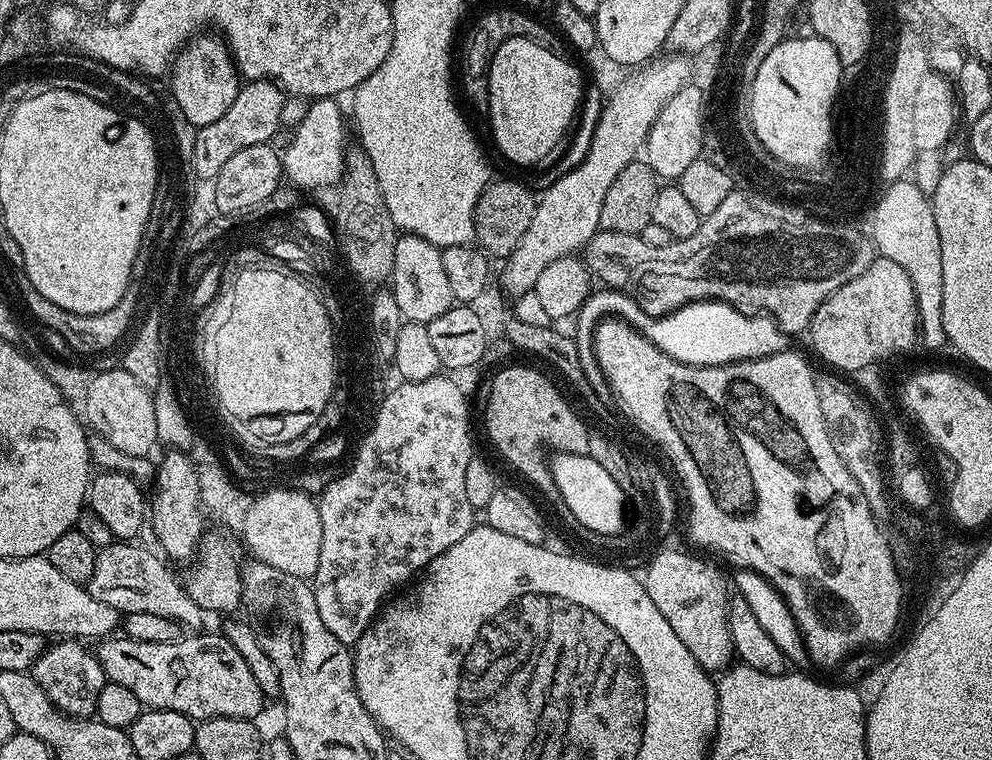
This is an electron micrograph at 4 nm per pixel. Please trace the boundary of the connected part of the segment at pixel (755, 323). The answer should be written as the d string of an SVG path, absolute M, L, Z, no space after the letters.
M601 287L590 292L584 305L574 316L574 339L579 357L584 358L591 353L593 332L602 321L609 318L626 322L650 342L654 342L658 350L670 354L670 358L683 364L733 364L736 360L757 360L763 356L773 356L789 351L790 348L789 333L763 314L739 312L728 304L705 302L688 304L666 316L651 316L646 314L646 310L642 310L642 306L638 306L638 302L634 302L634 298L612 288Z

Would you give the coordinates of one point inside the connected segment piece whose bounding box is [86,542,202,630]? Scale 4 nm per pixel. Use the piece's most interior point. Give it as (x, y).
(132, 579)

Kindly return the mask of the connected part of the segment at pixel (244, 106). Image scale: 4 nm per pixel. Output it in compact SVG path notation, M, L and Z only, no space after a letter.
M273 80L247 81L234 98L234 102L230 102L230 110L226 110L226 114L222 114L222 118L218 118L218 122L210 122L210 126L201 128L196 133L192 164L193 170L197 172L198 180L200 182L205 182L205 180L208 180L208 182L215 181L217 174L222 170L222 166L226 162L230 162L230 158L234 158L234 154L238 154L238 150L246 150L246 146L269 143L273 139L271 136L276 131L281 131L280 119L282 118L282 108L285 99L285 93L280 85Z

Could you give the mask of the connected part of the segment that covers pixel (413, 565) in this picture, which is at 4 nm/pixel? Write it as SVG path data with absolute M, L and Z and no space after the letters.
M438 374L434 378L426 378L424 382L397 383L397 388L383 397L371 417L373 420L368 428L371 436L368 436L366 443L363 444L360 463L352 470L352 475L348 477L337 475L336 479L330 482L328 489L318 497L322 520L322 551L318 554L318 570L310 577L310 583L314 602L318 602L318 614L322 617L322 623L326 625L326 630L330 630L330 634L334 634L334 638L338 638L338 642L349 646L357 644L365 630L372 626L382 605L393 595L391 592L399 584L407 585L409 583L407 580L412 575L415 577L423 573L430 561L438 558L438 554L450 550L454 542L462 542L462 538L466 538L468 531L474 527L474 520L472 520L474 509L466 498L466 465L474 458L472 428L468 425L468 400L464 397L463 390L451 379L455 380L451 375Z

